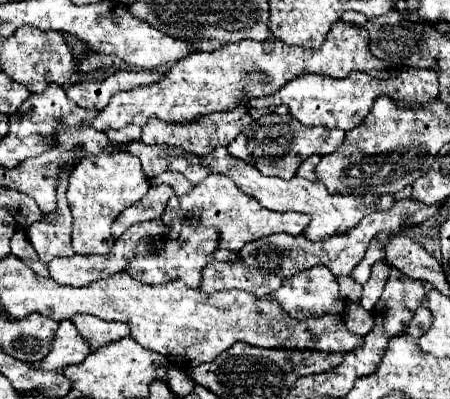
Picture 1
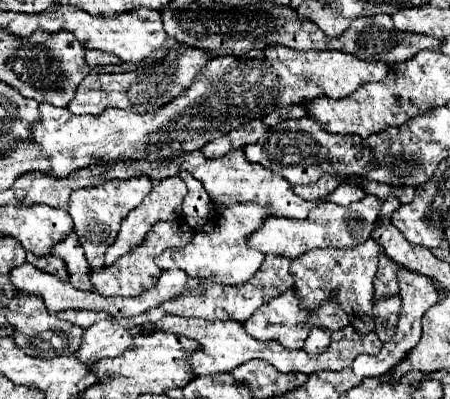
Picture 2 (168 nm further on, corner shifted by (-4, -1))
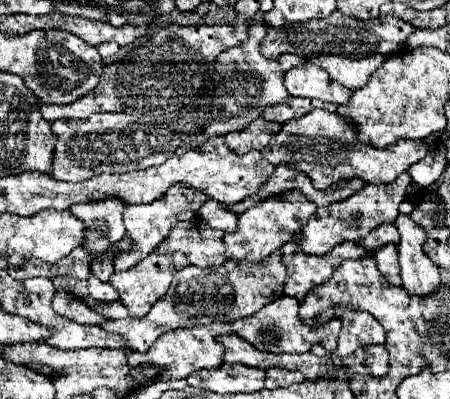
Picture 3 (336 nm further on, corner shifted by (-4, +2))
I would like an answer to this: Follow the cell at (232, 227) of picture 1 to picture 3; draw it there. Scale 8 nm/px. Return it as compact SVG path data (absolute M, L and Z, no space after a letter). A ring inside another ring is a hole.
M402 172L392 184L378 184L378 186L368 184L344 202L336 202L326 208L318 208L318 212L308 220L302 234L298 234L294 238L294 242L300 244L302 250L308 254L328 254L334 246L338 246L346 240L354 242L384 222L394 224L398 218L398 206L400 206L400 202L404 202L406 188L410 184L412 184L412 178L408 176L408 172Z

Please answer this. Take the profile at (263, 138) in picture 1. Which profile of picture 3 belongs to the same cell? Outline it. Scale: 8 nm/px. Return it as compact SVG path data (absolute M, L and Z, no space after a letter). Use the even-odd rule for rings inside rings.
M312 110L302 118L286 122L280 134L276 134L262 150L262 156L274 166L286 164L308 174L316 190L326 190L330 184L350 178L360 178L366 184L388 184L396 180L400 172L422 160L426 152L426 140L398 140L386 148L372 148L370 144L358 140L356 124L352 124L352 120L340 116L338 112Z

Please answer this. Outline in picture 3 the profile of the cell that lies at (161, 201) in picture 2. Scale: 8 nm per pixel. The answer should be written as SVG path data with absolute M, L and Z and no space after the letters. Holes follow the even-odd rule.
M172 186L168 190L168 194L164 194L160 200L124 208L124 226L128 230L128 234L134 238L134 250L118 254L118 258L114 260L114 270L124 272L124 270L132 268L136 262L140 262L144 256L148 256L168 236L172 226L176 226L178 222L184 222L184 220L192 220L196 216L196 212L200 210L200 204L204 204L204 200L208 200L208 196L204 196L202 192L196 192L196 190L184 188L184 186Z

